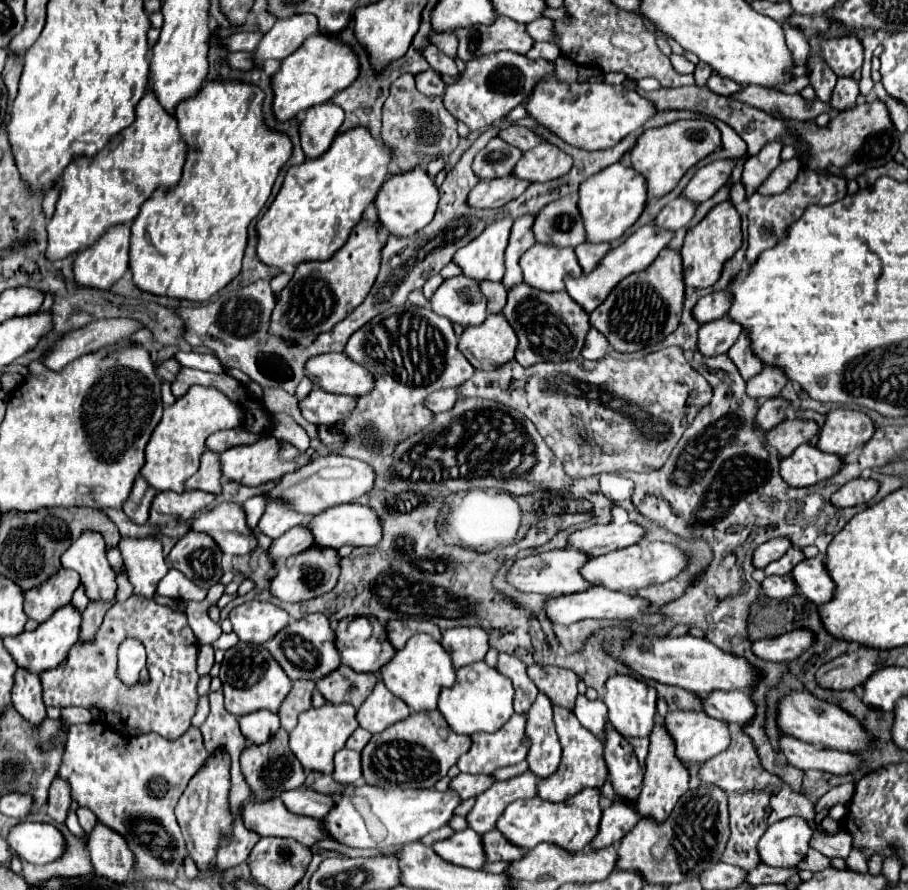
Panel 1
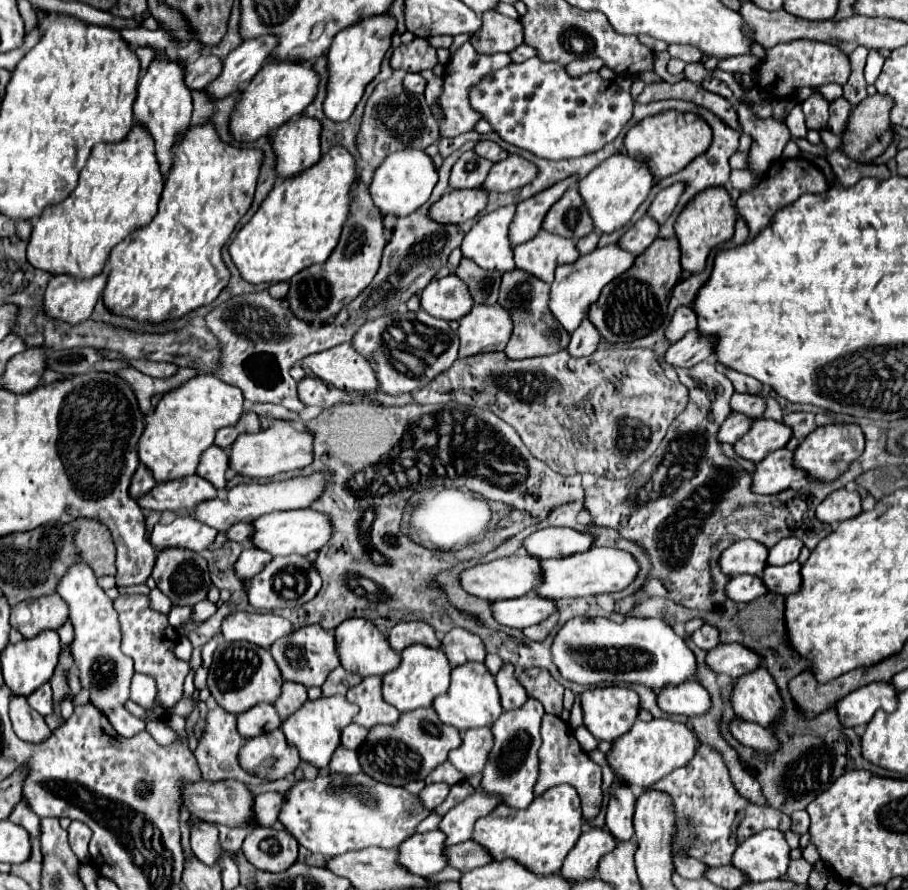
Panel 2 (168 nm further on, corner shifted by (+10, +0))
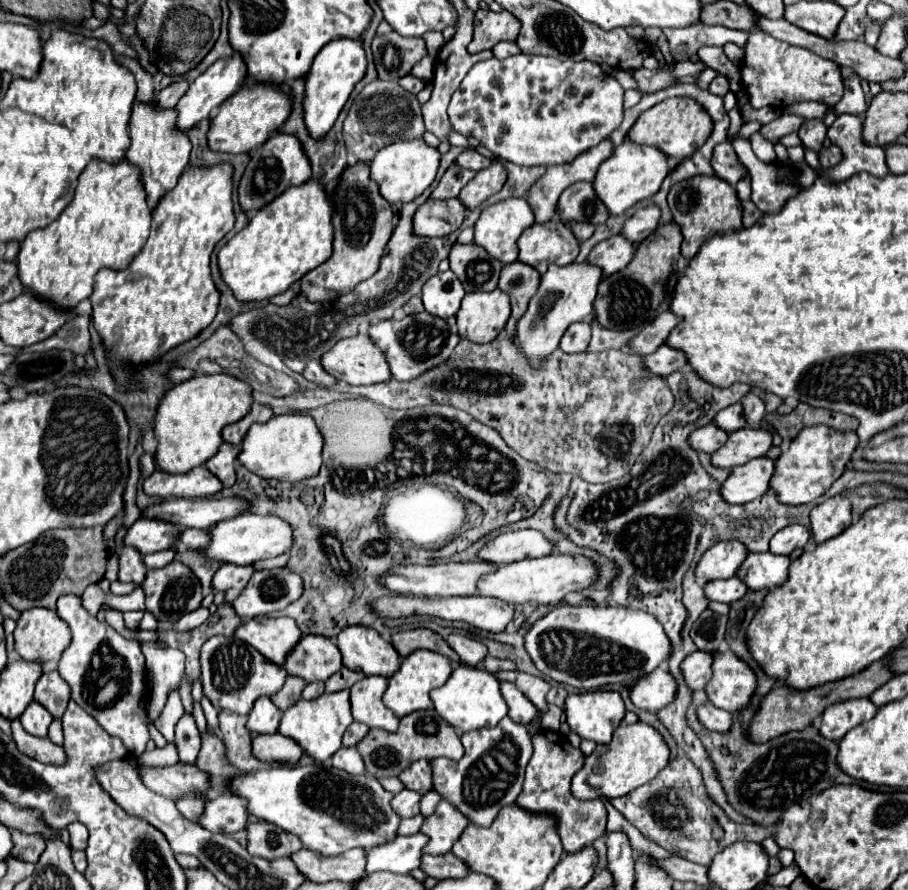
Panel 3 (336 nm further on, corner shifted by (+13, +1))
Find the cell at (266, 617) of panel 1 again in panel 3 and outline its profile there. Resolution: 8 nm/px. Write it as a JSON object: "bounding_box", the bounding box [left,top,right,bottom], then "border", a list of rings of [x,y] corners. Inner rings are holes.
{"bounding_box":[234,617,302,665],"border":[[[254,617],[244,621],[234,637],[256,647],[268,661],[282,665],[286,653],[300,641],[302,633],[290,617]]]}

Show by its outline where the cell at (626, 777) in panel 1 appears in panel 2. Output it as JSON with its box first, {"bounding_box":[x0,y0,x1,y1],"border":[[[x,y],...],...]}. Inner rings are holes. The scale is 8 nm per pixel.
{"bounding_box":[607,782,635,842],"border":[[[613,782],[613,792],[607,806],[607,828],[617,842],[627,842],[633,838],[633,808],[635,796],[629,786],[619,786]]]}

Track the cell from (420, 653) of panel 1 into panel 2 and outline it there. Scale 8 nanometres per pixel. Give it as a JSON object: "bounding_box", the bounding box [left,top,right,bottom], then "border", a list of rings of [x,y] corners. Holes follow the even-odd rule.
{"bounding_box":[383,644,451,712],"border":[[[413,644],[401,652],[401,664],[397,670],[383,676],[383,700],[395,706],[399,712],[411,712],[415,708],[431,706],[435,696],[449,688],[451,664],[443,650],[427,648],[423,644]]]}

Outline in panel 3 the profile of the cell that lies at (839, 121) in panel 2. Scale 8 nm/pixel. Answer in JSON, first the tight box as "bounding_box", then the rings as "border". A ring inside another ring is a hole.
{"bounding_box":[822,115,886,183],"border":[[[836,115],[834,123],[828,127],[828,139],[838,145],[844,153],[844,161],[829,169],[822,169],[824,176],[838,183],[850,179],[854,173],[866,171],[874,177],[886,177],[886,153],[882,147],[868,147],[860,141],[860,117],[856,115]]]}

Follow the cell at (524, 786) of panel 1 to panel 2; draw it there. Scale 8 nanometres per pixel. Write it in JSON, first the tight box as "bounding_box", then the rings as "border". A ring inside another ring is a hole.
{"bounding_box":[439,794,499,846],"border":[[[471,794],[457,806],[453,806],[441,820],[439,830],[447,836],[447,846],[467,842],[473,834],[473,826],[479,818],[489,814],[499,804],[499,798],[489,794]]]}

